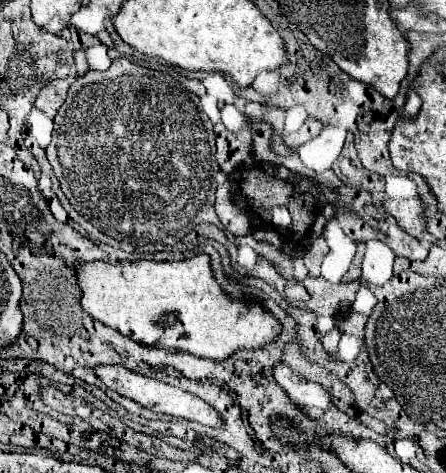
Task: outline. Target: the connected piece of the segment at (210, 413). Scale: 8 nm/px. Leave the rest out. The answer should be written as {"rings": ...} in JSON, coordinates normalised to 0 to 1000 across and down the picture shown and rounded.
{"rings":[[[220,772],[206,784],[215,789],[215,797],[224,797],[224,805],[242,822],[251,822],[251,827],[260,827],[260,831],[269,831],[269,835],[278,835],[278,839],[287,839],[287,844],[296,844],[305,852],[314,852],[318,860],[327,860],[336,869],[408,882],[408,886],[422,886],[422,890],[444,890],[444,894],[471,899],[471,903],[489,903],[493,899],[493,882],[489,882],[484,865],[475,865],[462,848],[453,848],[448,839],[439,839],[439,835],[430,835],[430,831],[422,831],[413,822],[399,822],[390,814],[336,801],[336,797],[323,797],[323,793],[305,789],[305,784],[278,780],[274,772]]]}

